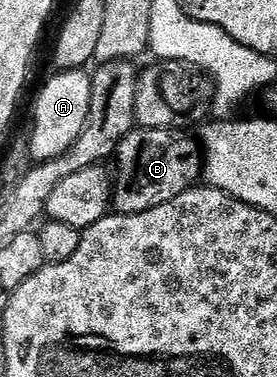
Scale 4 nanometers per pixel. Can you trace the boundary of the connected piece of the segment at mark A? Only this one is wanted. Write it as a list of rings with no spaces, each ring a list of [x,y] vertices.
[[[67,68],[54,71],[54,76],[41,88],[37,96],[37,105],[33,108],[33,132],[28,133],[29,149],[34,161],[54,160],[71,148],[77,136],[83,134],[83,126],[87,122],[87,114],[91,110],[91,86],[93,85],[92,75],[80,68]]]

